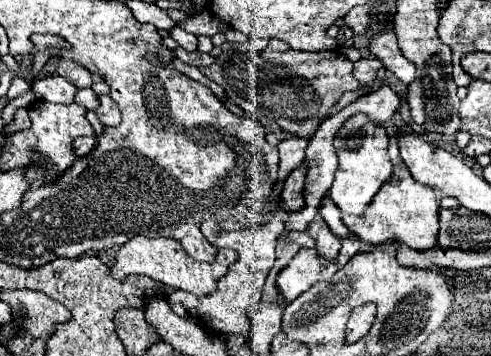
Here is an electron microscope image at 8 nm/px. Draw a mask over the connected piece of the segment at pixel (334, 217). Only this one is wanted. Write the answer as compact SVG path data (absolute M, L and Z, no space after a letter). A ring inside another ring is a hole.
M325 195L325 197L321 199L319 215L325 219L325 223L329 225L331 233L337 235L339 239L345 239L345 237L357 237L355 233L349 233L349 229L345 229L343 221L341 221L341 211L337 209L337 205L333 205L333 201L329 201L329 195Z

